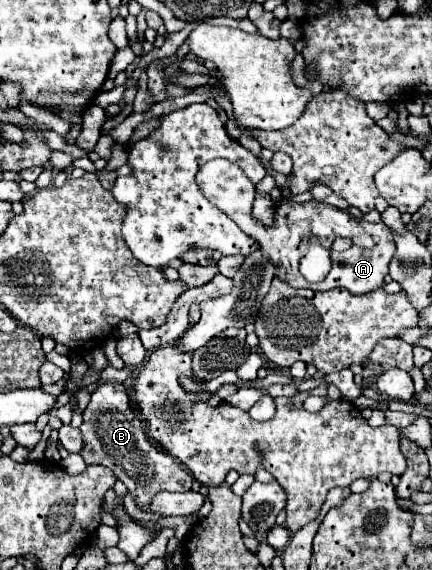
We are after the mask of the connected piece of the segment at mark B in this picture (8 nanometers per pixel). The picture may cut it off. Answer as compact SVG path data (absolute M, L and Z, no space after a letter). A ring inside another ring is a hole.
M106 382L98 386L86 410L82 412L82 450L86 466L108 466L118 480L122 480L136 500L142 512L150 512L150 502L158 492L186 492L192 486L192 474L164 448L152 442L146 434L146 428L138 414L134 412L128 396L130 388L122 382Z

